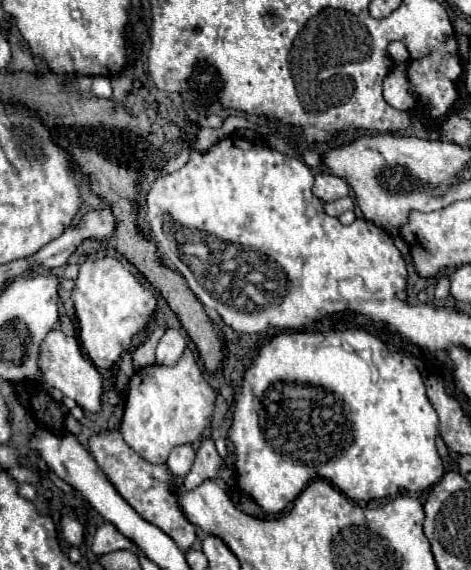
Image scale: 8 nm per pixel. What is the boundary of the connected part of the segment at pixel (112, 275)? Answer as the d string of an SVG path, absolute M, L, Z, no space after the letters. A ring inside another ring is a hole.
M109 255L89 259L81 265L71 299L77 313L81 347L95 365L111 365L119 353L131 345L131 339L147 329L157 315L155 291L145 287L143 281L129 273L119 259Z

